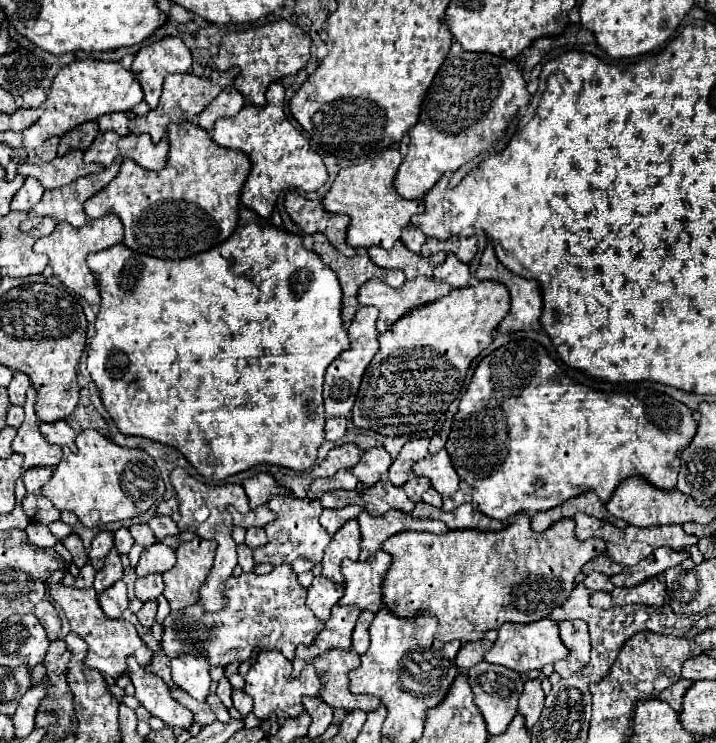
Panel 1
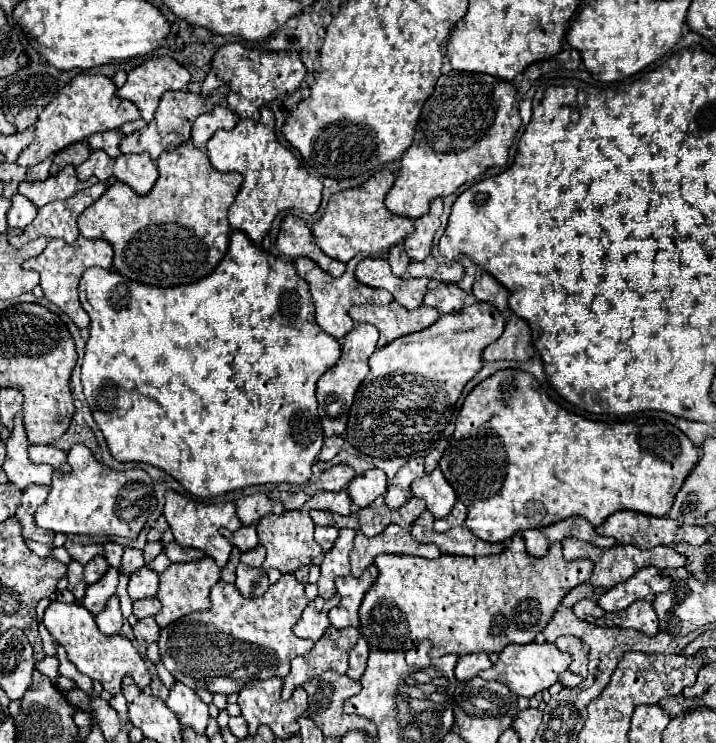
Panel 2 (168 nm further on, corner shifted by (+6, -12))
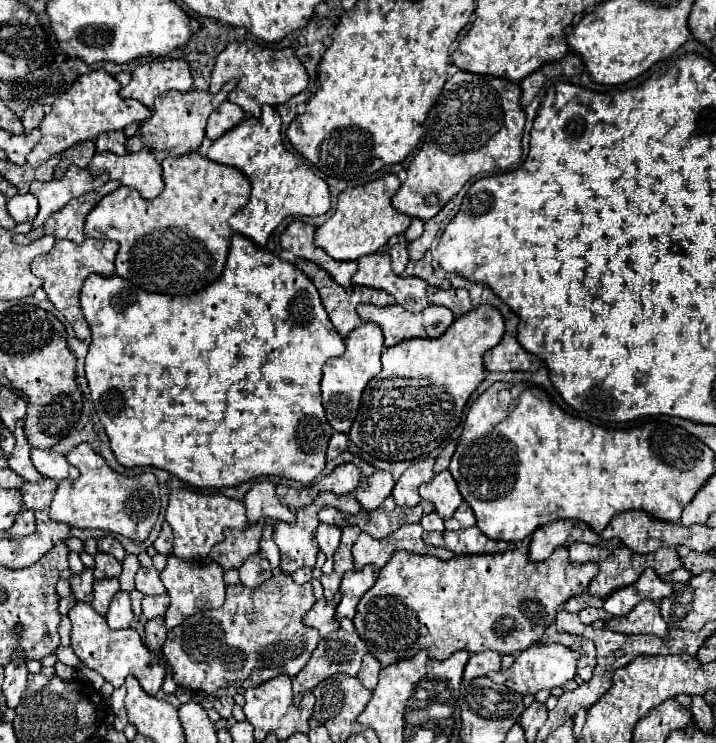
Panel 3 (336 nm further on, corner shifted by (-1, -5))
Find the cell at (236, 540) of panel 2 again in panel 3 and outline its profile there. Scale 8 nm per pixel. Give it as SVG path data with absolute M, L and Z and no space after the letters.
M264 521L248 525L246 529L226 529L226 539L214 545L210 559L218 561L224 569L238 569L250 555L258 553L258 543L264 531Z

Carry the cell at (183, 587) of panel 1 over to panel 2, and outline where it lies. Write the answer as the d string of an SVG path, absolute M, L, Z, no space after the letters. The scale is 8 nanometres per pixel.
M203 558L199 562L187 562L187 564L171 564L161 576L159 576L159 592L157 600L163 604L161 612L155 616L157 624L163 628L181 616L187 616L195 610L209 610L209 590L213 584L219 582L219 566L215 564L213 558Z

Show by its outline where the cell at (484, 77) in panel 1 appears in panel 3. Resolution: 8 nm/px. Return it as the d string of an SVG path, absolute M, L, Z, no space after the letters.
M456 71L444 85L436 105L424 121L420 149L408 165L408 177L392 197L392 205L410 217L432 219L474 177L506 171L522 157L526 113L520 107L520 87L490 75Z

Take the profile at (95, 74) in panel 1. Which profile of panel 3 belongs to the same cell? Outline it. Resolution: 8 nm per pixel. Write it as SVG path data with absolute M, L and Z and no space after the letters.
M96 69L88 75L80 75L74 81L74 85L52 103L50 113L40 123L42 139L28 153L26 163L32 167L40 167L54 153L62 153L64 149L72 147L74 143L80 143L86 139L96 139L104 131L118 131L118 129L128 127L130 123L142 123L150 117L150 111L142 103L138 103L134 99L122 99L118 95L118 91L120 91L120 83L104 69Z

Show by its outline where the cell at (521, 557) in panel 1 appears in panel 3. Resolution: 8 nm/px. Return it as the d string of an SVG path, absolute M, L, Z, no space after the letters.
M522 541L520 547L508 549L504 553L484 553L484 555L454 555L442 561L432 555L416 553L394 553L390 561L380 569L376 585L362 597L354 625L358 635L366 641L368 651L382 663L390 665L402 659L414 657L420 649L428 649L432 659L444 661L452 653L466 649L470 653L496 651L520 653L530 645L538 643L546 627L554 621L558 607L576 593L584 593L588 583L598 573L596 563L574 565L568 561L568 549L558 547L546 561L528 561L528 545Z

